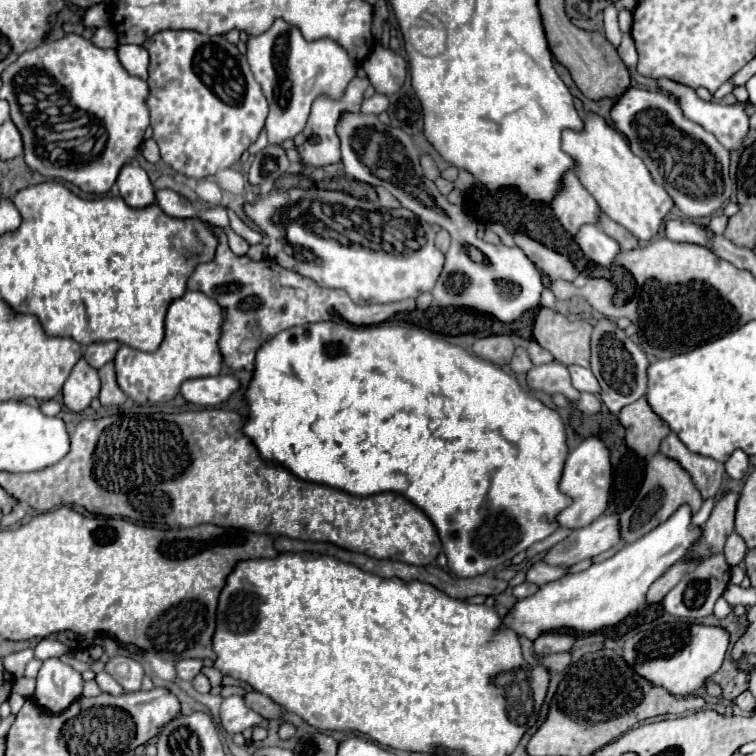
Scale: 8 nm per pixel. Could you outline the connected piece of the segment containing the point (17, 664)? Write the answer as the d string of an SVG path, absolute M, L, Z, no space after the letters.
M20 650L20 652L16 652L16 654L10 654L10 656L6 656L4 658L4 668L10 672L10 674L14 674L16 678L20 678L20 676L24 676L24 666L30 662L34 658L34 650Z

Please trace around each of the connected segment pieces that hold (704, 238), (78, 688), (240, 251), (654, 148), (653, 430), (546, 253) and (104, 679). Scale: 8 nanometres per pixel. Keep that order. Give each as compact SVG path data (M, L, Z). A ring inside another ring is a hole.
M666 220L664 222L664 236L674 242L692 242L700 246L710 246L710 234L704 232L698 224L688 220Z
M50 658L42 664L36 678L34 700L48 712L60 714L82 694L82 676L70 664Z
M228 224L222 226L222 230L224 230L226 236L228 236L228 246L230 246L230 250L232 250L236 256L244 256L244 254L248 252L248 248L250 248L250 246L244 242L244 238L240 238L238 234L234 234Z
M630 88L616 100L610 116L616 130L628 138L632 152L646 164L654 182L670 194L684 216L710 216L720 210L736 190L736 180L728 172L728 150L716 136L684 118L678 104L664 92Z
M646 396L624 406L618 418L626 430L624 440L628 448L632 448L642 458L656 454L660 450L662 438L670 432L668 424L664 424L664 420L652 412Z
M516 230L516 232L514 232L514 242L516 242L516 246L520 246L520 248L524 250L524 254L526 254L538 268L542 268L542 272L544 272L548 278L552 278L552 280L564 278L564 280L568 280L568 282L574 280L576 268L574 268L574 264L572 264L566 256L562 256L562 254L558 254L558 252L546 248L544 244L540 244L540 242L534 240L534 238L530 238L530 236L524 234L522 230Z
M100 672L100 674L96 676L96 682L98 682L98 686L102 688L102 692L114 694L114 696L118 696L118 694L124 692L124 688L120 688L120 684L116 684L116 680L114 680L112 676L108 676L106 672Z

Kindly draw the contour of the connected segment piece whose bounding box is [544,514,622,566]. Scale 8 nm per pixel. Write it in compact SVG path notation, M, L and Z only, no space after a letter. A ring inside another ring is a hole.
M604 514L590 526L574 530L564 542L556 544L544 560L552 566L572 566L586 558L594 558L618 544L622 544L620 520L616 514Z

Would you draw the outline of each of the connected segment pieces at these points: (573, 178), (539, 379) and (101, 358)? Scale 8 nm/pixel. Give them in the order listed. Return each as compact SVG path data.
M568 170L564 174L560 192L556 192L550 206L560 224L570 234L576 234L582 224L596 224L600 214L600 206L596 204L592 194L580 184L574 170Z
M548 362L540 366L532 366L528 370L528 384L534 390L542 390L546 394L564 394L570 402L578 402L580 392L572 388L568 368L560 362Z
M110 340L110 342L96 342L96 344L90 344L84 348L84 358L88 360L90 366L94 368L102 368L106 362L114 360L116 352L118 352L118 342Z

